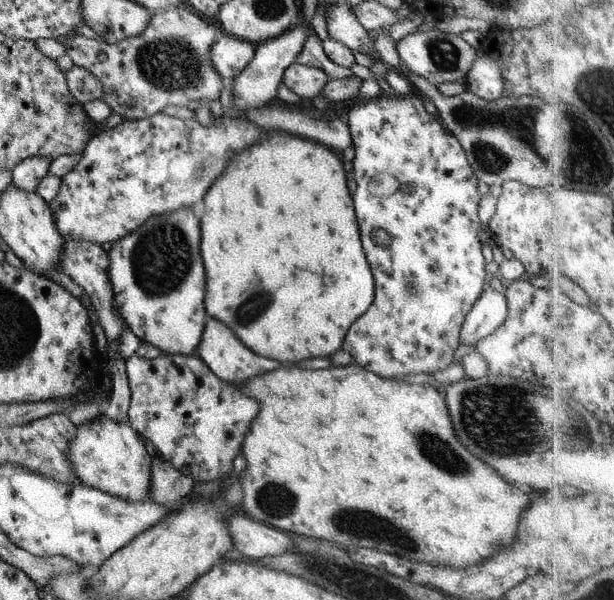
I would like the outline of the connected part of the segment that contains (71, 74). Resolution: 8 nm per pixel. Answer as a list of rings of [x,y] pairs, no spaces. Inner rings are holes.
[[[73,65],[64,74],[64,81],[68,93],[80,105],[94,99],[100,99],[102,95],[102,87],[98,82],[98,78],[92,76],[84,68],[78,68],[78,66]]]

